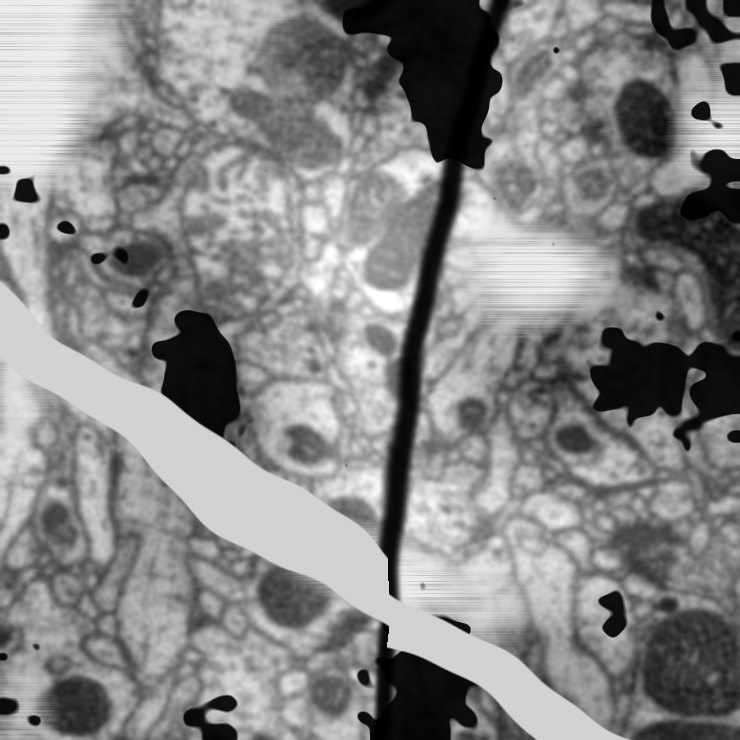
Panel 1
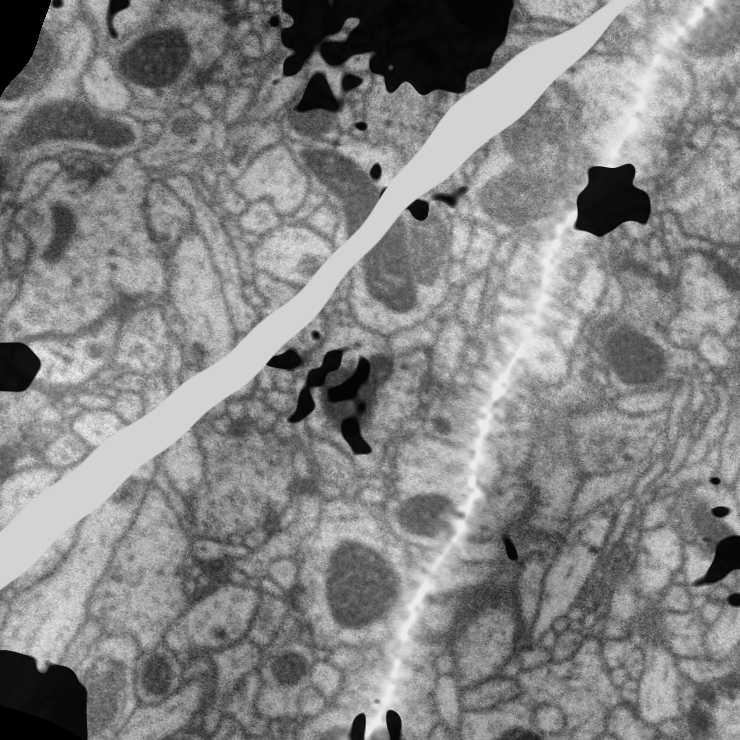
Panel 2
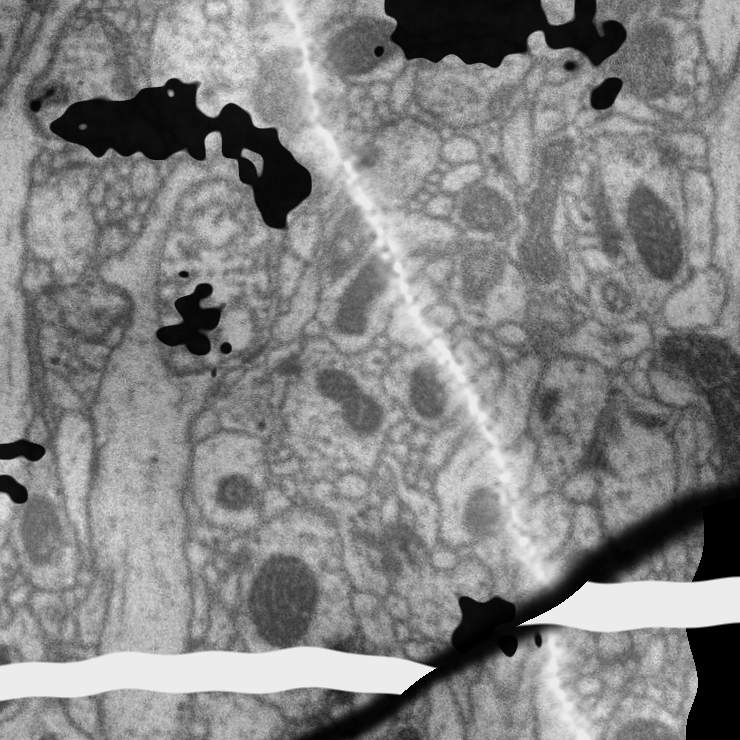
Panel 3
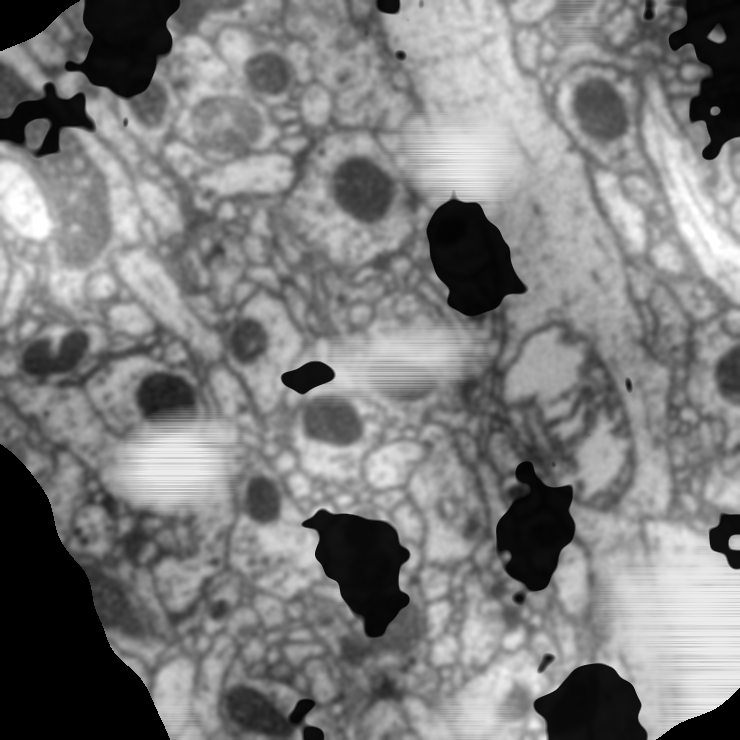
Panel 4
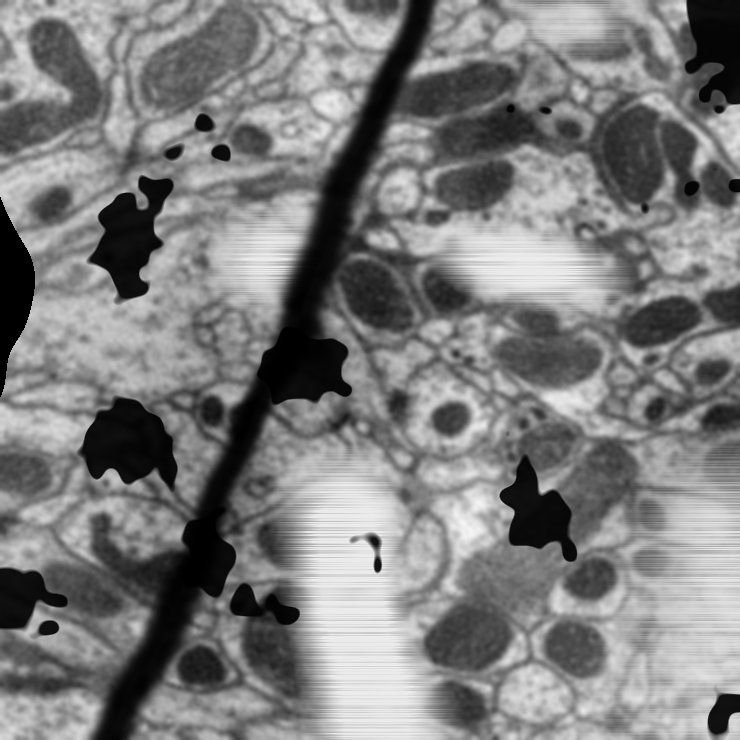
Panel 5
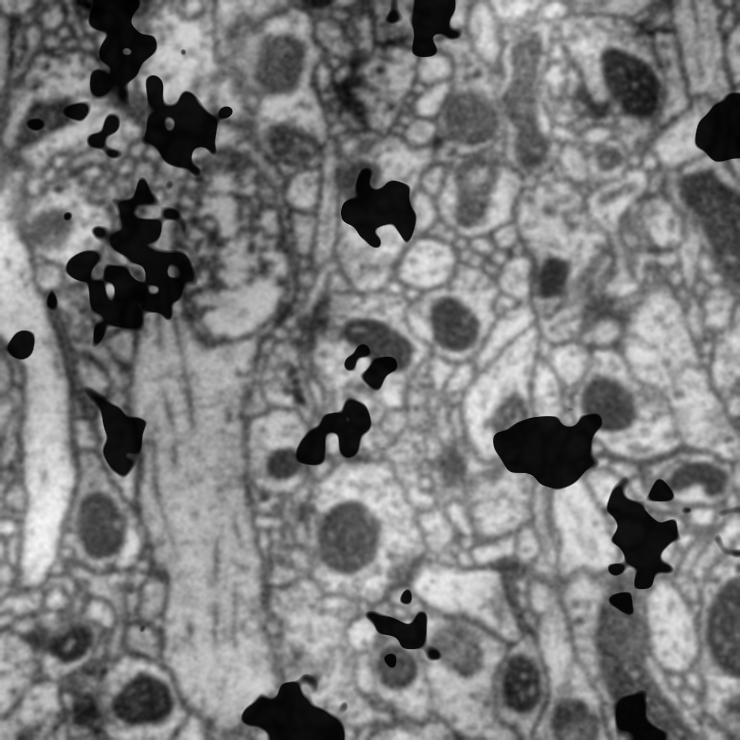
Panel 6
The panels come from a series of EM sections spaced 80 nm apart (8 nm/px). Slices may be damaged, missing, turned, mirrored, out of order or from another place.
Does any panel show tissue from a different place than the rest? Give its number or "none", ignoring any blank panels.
5

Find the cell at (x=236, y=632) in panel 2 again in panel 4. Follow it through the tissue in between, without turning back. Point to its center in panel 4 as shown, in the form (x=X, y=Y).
(x=205, y=182)

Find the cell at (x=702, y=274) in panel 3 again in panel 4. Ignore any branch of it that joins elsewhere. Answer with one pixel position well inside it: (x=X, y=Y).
(x=173, y=684)

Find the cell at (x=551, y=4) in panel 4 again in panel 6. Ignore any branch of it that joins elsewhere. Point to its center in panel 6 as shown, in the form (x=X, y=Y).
(x=145, y=639)

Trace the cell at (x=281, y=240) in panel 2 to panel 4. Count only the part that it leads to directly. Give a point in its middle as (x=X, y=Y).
(x=388, y=466)

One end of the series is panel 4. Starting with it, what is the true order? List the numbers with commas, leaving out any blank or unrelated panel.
4, 6, 3, 1, 2

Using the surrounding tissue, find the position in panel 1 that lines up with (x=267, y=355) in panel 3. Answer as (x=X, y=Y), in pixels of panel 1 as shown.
(x=305, y=302)

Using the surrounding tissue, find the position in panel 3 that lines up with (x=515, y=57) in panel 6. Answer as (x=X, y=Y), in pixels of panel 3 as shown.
(x=540, y=160)

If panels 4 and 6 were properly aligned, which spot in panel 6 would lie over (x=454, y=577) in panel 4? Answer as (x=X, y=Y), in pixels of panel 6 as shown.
(x=396, y=137)

